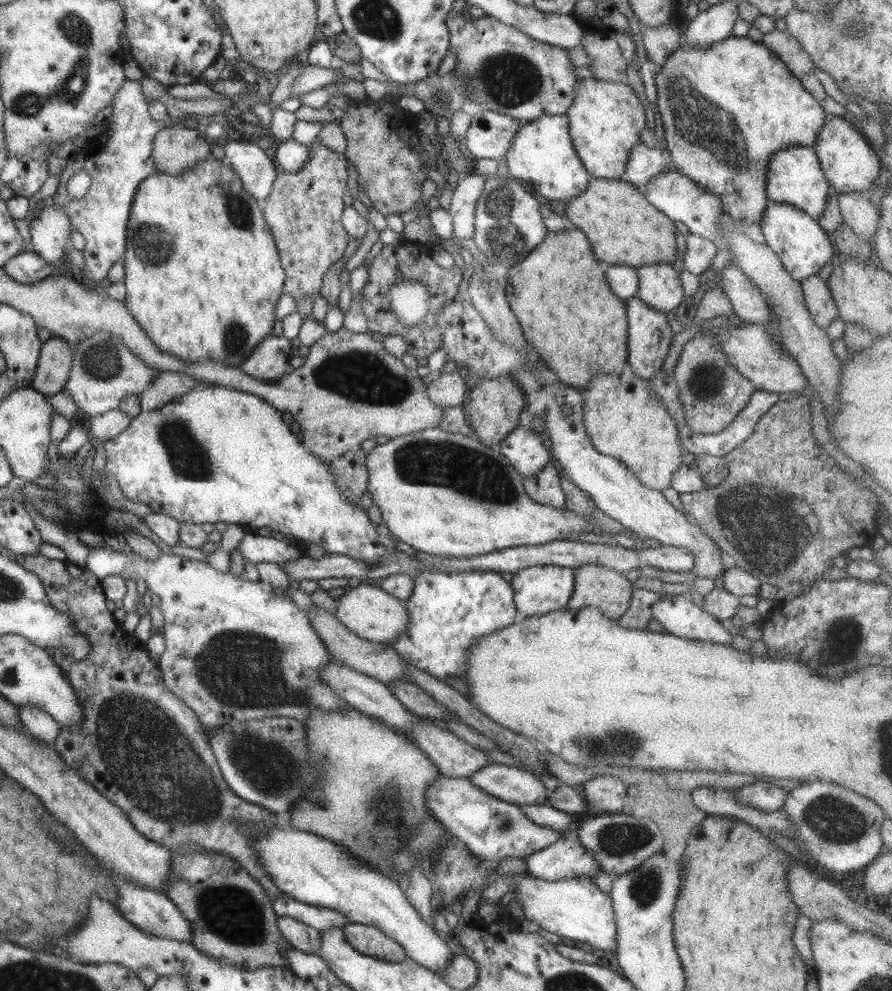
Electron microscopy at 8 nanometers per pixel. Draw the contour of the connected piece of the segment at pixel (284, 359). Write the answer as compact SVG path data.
M269 334L260 339L238 369L251 378L272 383L291 370L288 362L292 353L294 349L289 339Z

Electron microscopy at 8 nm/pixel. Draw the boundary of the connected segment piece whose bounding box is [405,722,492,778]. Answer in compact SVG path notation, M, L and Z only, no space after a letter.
M427 722L413 724L405 736L415 740L416 746L433 762L439 774L447 778L466 778L492 763L484 751L475 750L457 738L452 730L439 729Z

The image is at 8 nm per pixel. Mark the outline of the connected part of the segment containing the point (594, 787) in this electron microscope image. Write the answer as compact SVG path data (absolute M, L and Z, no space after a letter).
M601 774L583 783L584 800L608 813L619 813L624 806L627 783L622 778Z

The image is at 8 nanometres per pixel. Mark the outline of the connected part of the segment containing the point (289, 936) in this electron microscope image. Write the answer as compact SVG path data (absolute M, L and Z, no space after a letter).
M287 916L276 917L276 924L290 946L307 954L316 954L320 945L319 932Z

